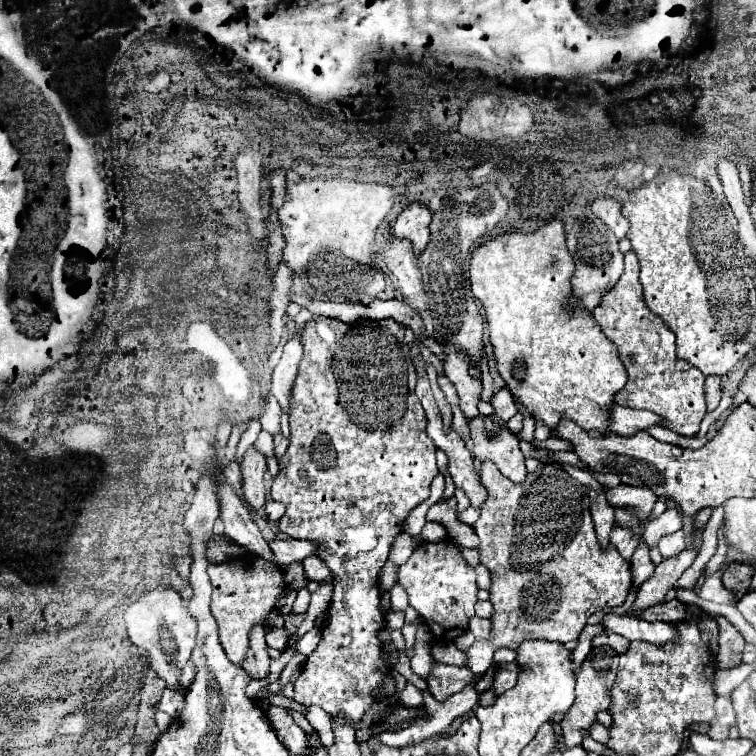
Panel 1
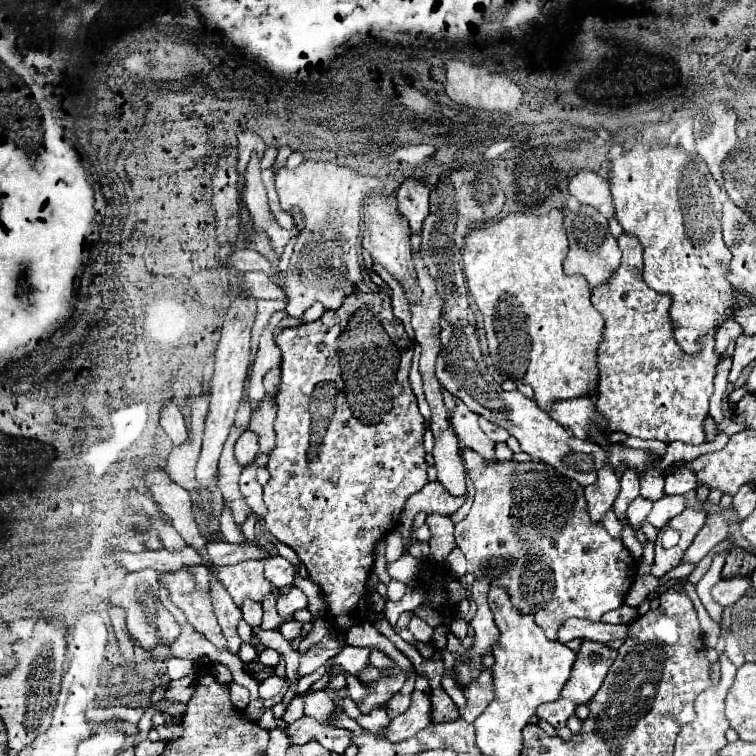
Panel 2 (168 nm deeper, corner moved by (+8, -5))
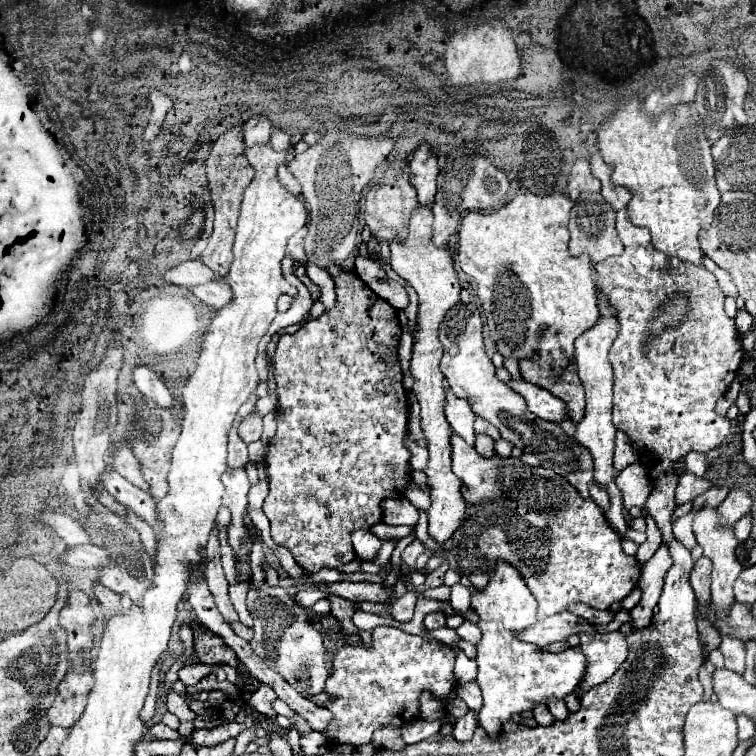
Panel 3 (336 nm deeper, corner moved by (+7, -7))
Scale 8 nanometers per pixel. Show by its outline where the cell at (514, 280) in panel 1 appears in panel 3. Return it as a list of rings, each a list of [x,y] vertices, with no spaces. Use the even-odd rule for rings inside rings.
[[[519,192],[513,196],[511,202],[491,214],[469,212],[461,220],[457,264],[477,282],[477,296],[487,318],[491,338],[495,340],[497,352],[503,358],[515,356],[517,360],[521,360],[523,356],[531,356],[533,352],[537,352],[543,364],[551,368],[567,368],[573,362],[575,338],[581,336],[587,328],[591,328],[599,318],[597,288],[593,280],[595,272],[591,260],[587,254],[571,256],[567,248],[567,222],[573,204],[575,202],[561,192],[553,192],[549,196]],[[543,324],[547,326],[545,332],[541,332]]]

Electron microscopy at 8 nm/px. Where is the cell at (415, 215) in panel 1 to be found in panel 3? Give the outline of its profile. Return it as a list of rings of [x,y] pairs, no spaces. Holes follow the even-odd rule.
[[[419,144],[413,152],[409,166],[411,166],[411,184],[417,188],[419,204],[431,206],[435,196],[435,180],[439,174],[437,154],[431,150],[429,144]]]

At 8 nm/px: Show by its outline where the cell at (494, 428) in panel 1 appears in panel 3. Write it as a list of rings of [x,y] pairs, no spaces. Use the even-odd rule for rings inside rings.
[[[451,390],[445,392],[445,414],[447,414],[447,422],[449,426],[467,442],[473,446],[475,442],[475,430],[473,430],[473,420],[475,414],[471,410],[471,406],[467,404],[467,400],[457,398]]]

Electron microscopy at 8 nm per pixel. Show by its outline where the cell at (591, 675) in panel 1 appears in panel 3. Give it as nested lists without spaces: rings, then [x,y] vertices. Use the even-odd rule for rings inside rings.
[[[615,630],[597,636],[583,632],[581,652],[587,656],[587,674],[577,688],[577,696],[587,688],[599,686],[605,680],[609,680],[615,674],[615,670],[625,662],[629,650],[627,650],[625,634]]]

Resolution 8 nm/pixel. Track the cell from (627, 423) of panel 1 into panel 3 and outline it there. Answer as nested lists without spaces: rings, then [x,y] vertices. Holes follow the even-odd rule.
[[[513,378],[507,380],[507,386],[525,398],[527,410],[533,412],[535,416],[549,420],[549,422],[557,422],[557,424],[567,420],[565,404],[559,398],[551,396],[551,392],[547,392],[535,384],[529,384],[525,380],[513,380]]]

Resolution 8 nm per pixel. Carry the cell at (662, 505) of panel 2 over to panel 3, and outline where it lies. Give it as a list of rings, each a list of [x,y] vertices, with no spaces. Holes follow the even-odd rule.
[[[685,472],[681,478],[679,478],[679,488],[677,488],[677,500],[679,504],[687,502],[687,500],[693,500],[697,498],[699,494],[707,492],[711,488],[711,478],[709,476],[695,476],[693,472]]]

